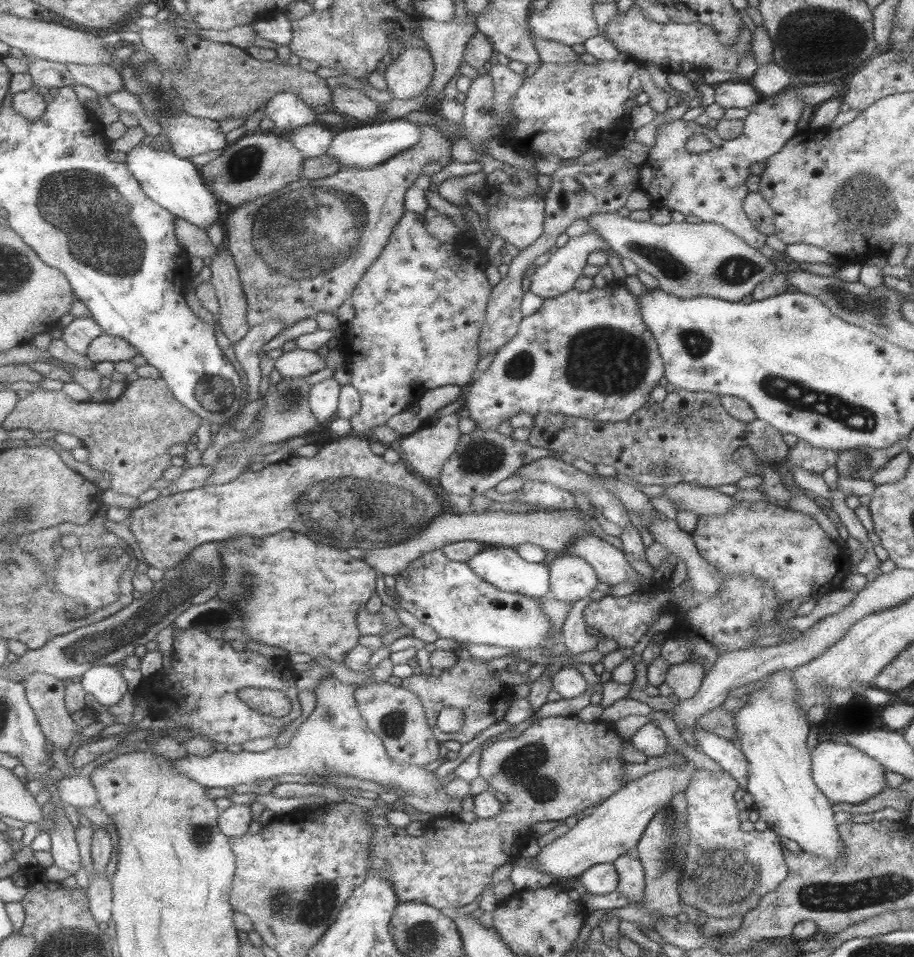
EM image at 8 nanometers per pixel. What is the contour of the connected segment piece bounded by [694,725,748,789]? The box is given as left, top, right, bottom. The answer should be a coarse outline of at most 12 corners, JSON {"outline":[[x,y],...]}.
{"outline":[[695,725],[702,752],[746,788],[748,761],[734,741]]}

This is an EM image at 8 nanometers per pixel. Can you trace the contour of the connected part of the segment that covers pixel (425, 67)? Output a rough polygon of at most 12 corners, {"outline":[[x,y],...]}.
{"outline":[[409,48],[387,70],[398,99],[428,92],[436,80],[431,49]]}

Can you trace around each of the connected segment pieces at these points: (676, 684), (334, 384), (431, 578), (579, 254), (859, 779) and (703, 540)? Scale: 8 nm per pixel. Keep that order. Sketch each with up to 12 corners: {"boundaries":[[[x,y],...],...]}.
{"boundaries":[[[699,662],[670,665],[665,682],[676,698],[696,696],[705,676]],[[334,377],[316,383],[311,403],[320,423],[338,415],[342,385]],[[443,549],[397,575],[401,606],[442,638],[544,647],[536,597]],[[596,233],[571,237],[533,274],[531,292],[562,296],[580,280]],[[846,742],[811,752],[832,803],[860,804],[889,788],[885,768]],[[736,501],[699,517],[700,555],[782,604],[842,588],[846,549],[815,518]]]}

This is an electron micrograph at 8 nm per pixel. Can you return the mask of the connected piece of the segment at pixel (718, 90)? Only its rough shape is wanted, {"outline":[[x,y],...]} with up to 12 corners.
{"outline":[[750,82],[715,86],[714,100],[725,109],[752,108],[760,94]]}

